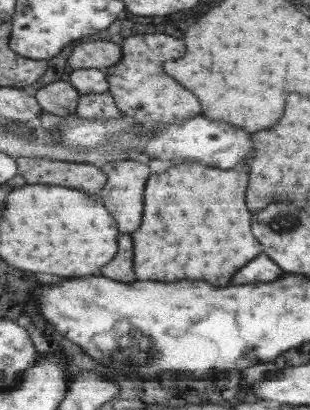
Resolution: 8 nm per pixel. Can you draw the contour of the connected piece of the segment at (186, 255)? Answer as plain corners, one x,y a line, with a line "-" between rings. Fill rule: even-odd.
199,163
183,164
155,173
151,182
147,182
147,218
143,218
143,226
135,232
135,270
139,270
139,280
161,280
161,282
177,282
177,280
205,280
213,286
227,286
233,274
245,266
249,260
261,254
261,244
251,234
251,214
245,204
245,190
247,190
247,172
237,170
219,170
219,168
205,167

